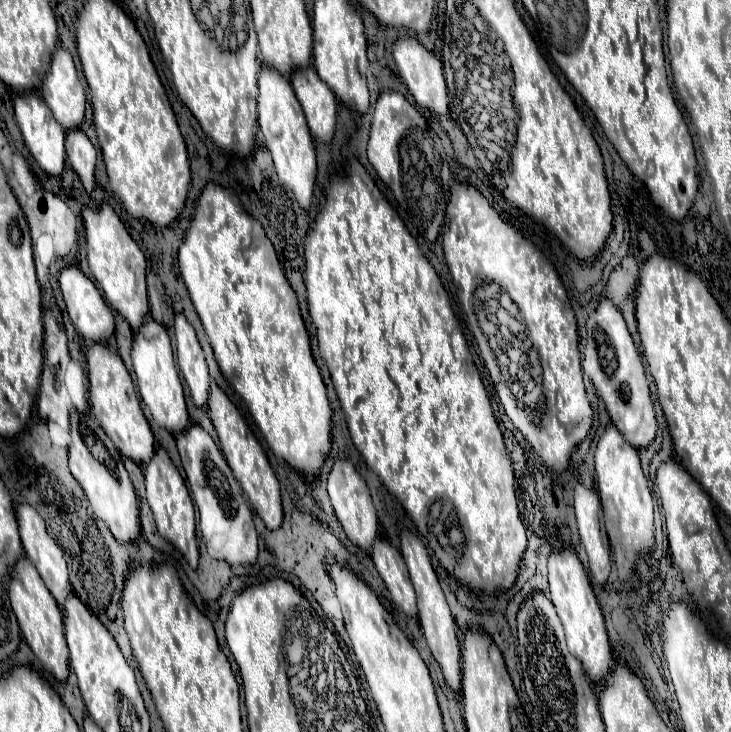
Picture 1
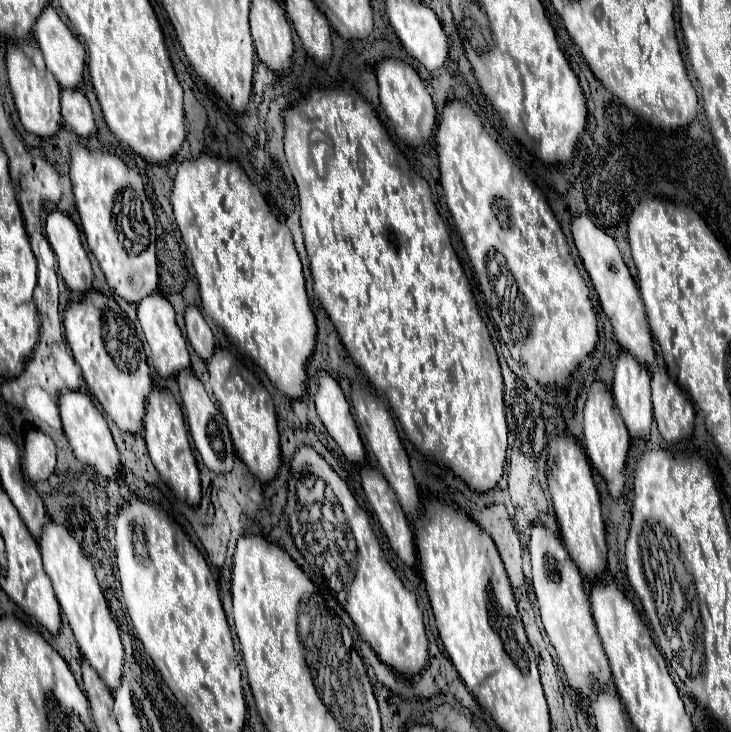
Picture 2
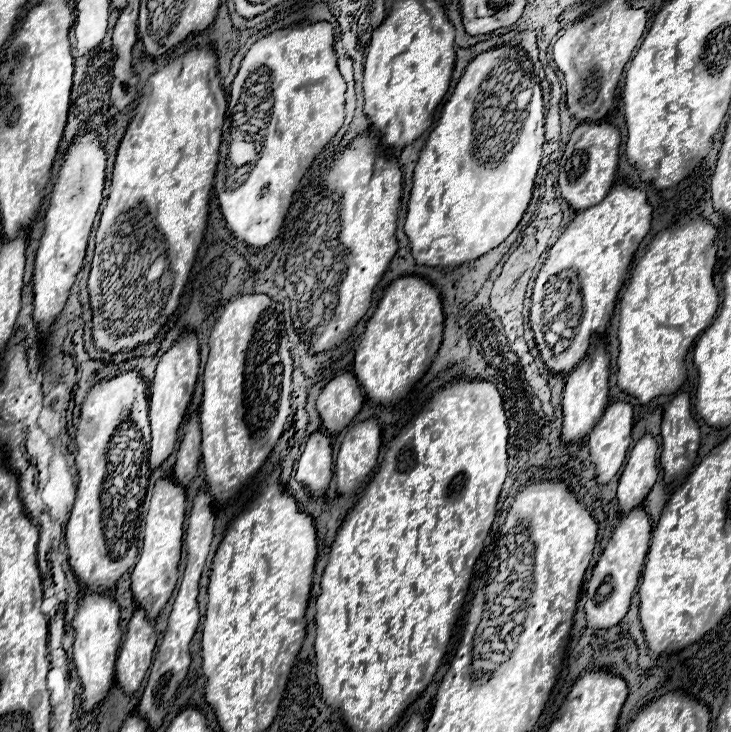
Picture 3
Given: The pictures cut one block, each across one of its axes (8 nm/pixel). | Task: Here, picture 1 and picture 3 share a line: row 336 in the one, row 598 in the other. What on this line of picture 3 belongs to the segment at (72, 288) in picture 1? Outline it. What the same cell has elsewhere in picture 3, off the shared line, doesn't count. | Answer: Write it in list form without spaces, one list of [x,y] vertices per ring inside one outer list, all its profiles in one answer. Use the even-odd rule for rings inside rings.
[[[86,594],[72,620],[72,628],[76,632],[72,656],[74,656],[76,672],[84,688],[82,692],[84,712],[92,712],[96,704],[100,704],[108,696],[110,688],[114,686],[114,664],[116,664],[120,642],[122,642],[122,630],[120,630],[118,620],[120,620],[118,604],[102,594]]]

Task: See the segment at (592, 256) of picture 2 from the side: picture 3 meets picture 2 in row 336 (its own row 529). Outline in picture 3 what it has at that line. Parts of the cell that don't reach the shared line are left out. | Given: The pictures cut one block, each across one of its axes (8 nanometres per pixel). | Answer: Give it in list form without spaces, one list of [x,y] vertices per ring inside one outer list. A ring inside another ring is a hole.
[[[642,506],[634,508],[630,514],[626,514],[618,528],[614,530],[608,546],[604,548],[598,564],[592,570],[592,578],[588,582],[588,600],[586,600],[586,626],[588,628],[612,628],[622,622],[630,608],[632,592],[638,584],[638,578],[644,570],[644,560],[648,554],[652,538],[652,520],[644,512]]]

